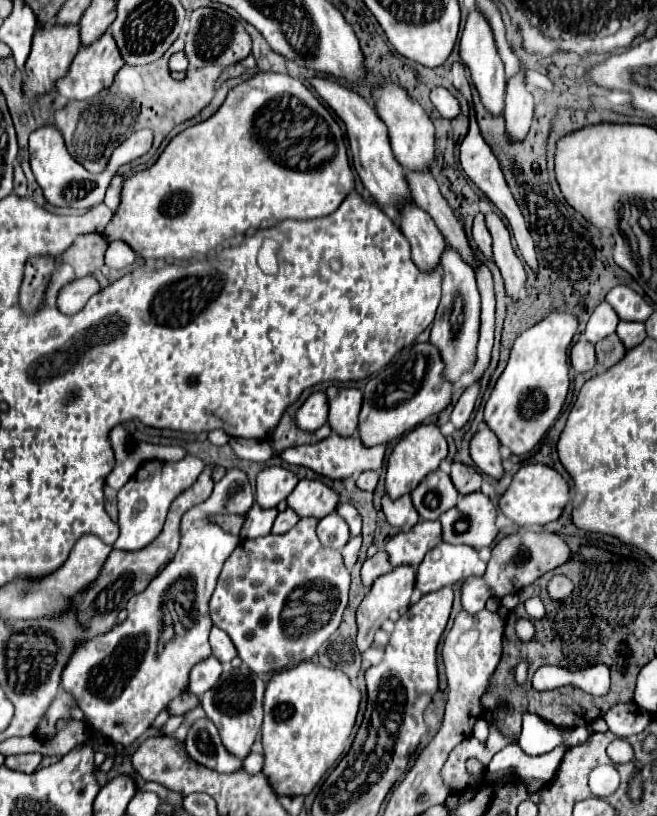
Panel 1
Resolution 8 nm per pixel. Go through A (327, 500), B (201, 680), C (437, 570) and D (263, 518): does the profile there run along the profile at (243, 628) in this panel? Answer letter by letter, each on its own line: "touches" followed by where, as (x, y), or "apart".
A: touches (309, 516)
B: apart
C: apart
D: touches (255, 538)

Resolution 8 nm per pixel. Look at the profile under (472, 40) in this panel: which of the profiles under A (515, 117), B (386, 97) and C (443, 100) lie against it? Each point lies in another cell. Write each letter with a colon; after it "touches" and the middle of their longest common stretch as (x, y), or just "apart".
A: touches (505, 96)
B: apart
C: apart

